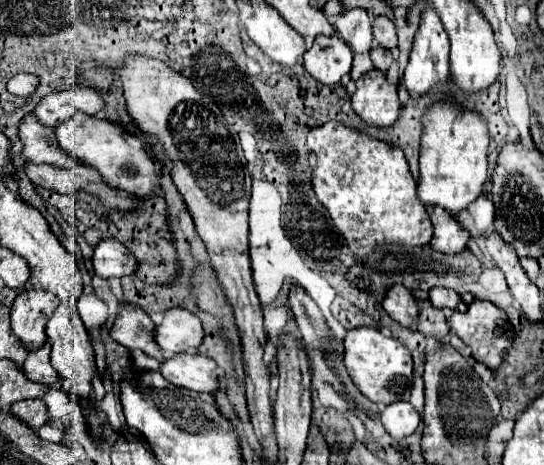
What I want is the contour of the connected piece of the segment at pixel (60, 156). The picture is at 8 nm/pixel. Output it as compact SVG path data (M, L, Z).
M24 115L20 121L18 137L22 141L22 157L30 163L48 163L64 169L80 165L78 159L68 159L68 155L56 145L54 129L44 127L32 115Z

